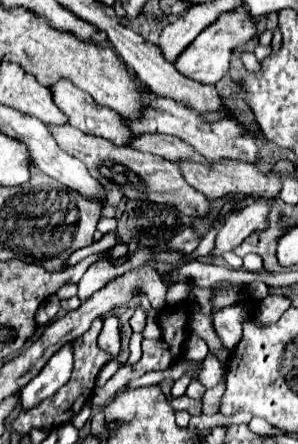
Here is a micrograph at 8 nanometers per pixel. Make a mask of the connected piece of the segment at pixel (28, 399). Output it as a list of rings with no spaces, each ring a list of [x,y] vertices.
[[[64,345],[52,359],[44,365],[44,369],[20,391],[22,409],[30,409],[40,405],[44,399],[52,397],[58,387],[62,387],[72,373],[72,347]]]

